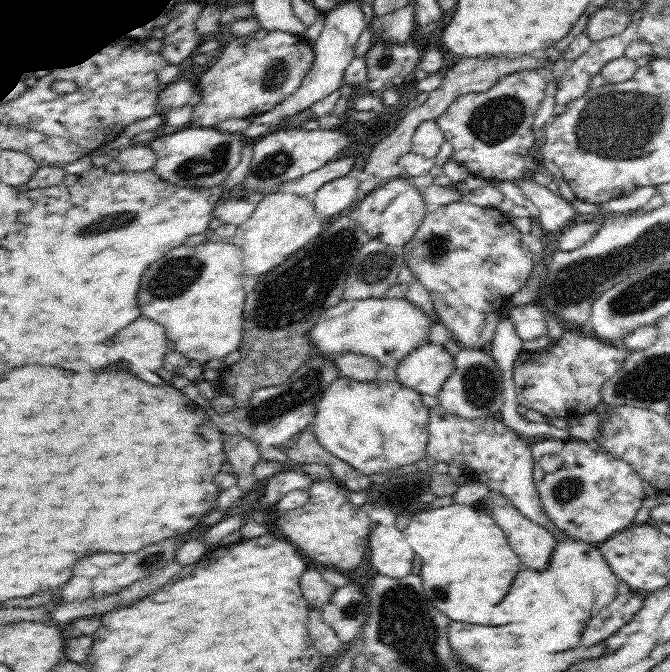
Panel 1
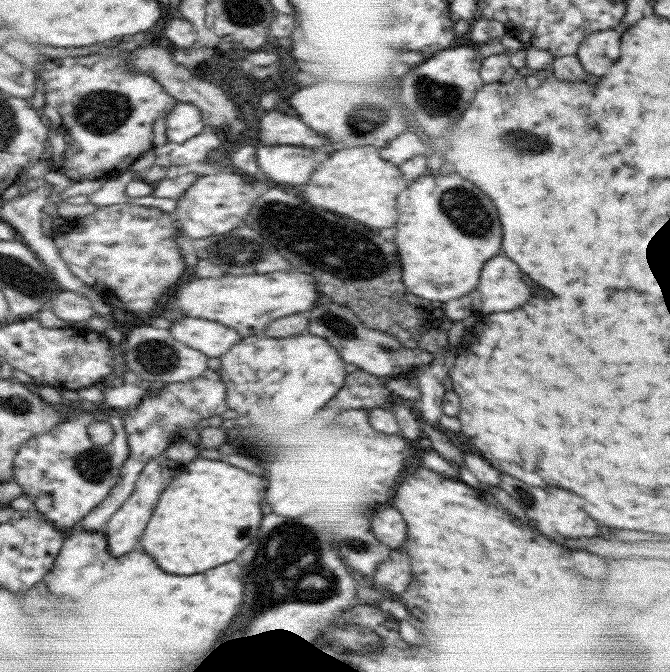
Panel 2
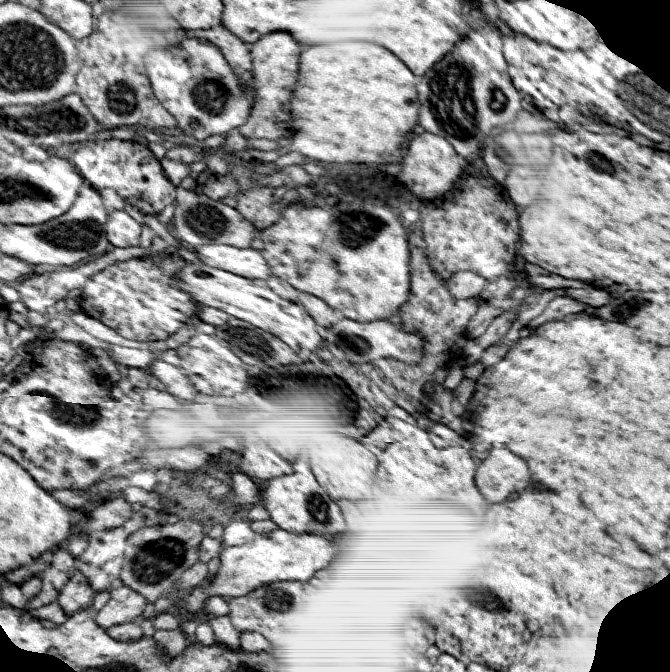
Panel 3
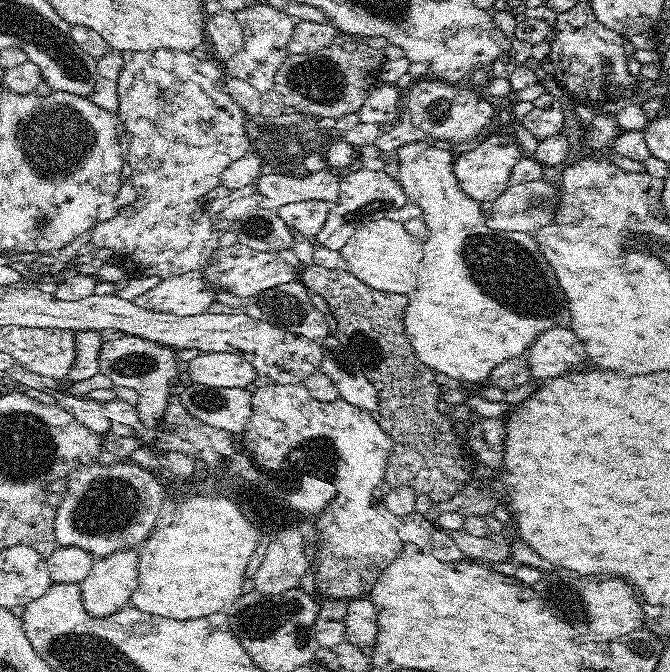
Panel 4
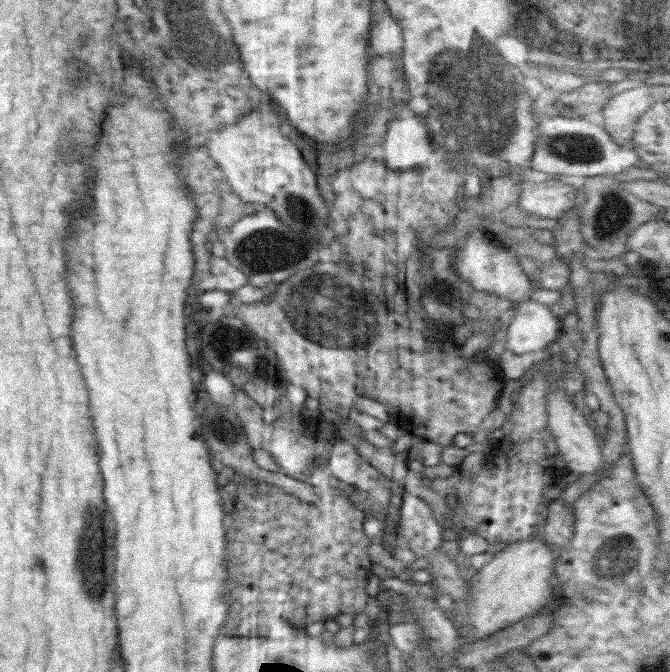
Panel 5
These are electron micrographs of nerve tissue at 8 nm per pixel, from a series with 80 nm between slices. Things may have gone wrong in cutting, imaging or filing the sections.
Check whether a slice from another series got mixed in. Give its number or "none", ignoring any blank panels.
5

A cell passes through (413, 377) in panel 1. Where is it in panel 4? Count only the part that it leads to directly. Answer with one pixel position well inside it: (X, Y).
(222, 370)

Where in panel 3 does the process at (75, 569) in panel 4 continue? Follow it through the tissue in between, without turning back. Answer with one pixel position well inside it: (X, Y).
(234, 49)

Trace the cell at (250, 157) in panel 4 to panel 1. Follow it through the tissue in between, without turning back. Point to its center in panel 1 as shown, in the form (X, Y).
(428, 139)

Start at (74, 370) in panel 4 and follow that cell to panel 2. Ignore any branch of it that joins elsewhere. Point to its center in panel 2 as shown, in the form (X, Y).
(10, 266)

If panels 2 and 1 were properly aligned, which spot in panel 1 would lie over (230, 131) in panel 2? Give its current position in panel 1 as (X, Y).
(384, 158)

